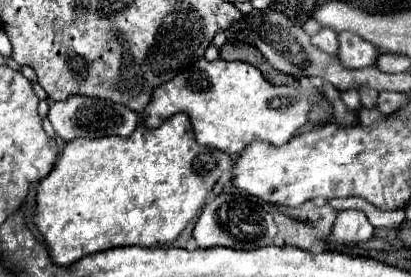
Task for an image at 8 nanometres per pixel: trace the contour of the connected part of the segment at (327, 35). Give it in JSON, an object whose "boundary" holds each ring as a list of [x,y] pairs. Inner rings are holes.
{"boundary":[[[319,30],[319,34],[311,36],[311,42],[327,54],[337,54],[337,32],[333,30]]]}

